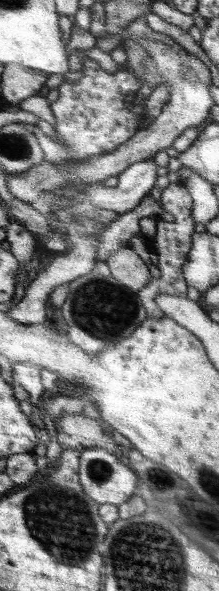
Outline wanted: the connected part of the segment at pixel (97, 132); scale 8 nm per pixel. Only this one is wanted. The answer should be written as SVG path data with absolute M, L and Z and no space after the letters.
M86 58L83 64L83 76L78 81L70 80L59 86L60 96L52 104L57 116L56 129L66 145L60 143L57 137L49 136L39 126L26 124L39 139L46 154L46 160L55 164L64 162L82 162L92 156L103 156L113 152L119 144L127 142L131 136L140 130L141 120L137 114L127 110L125 96L133 94L141 88L141 82L115 82L107 80L107 70L101 68L97 60Z

